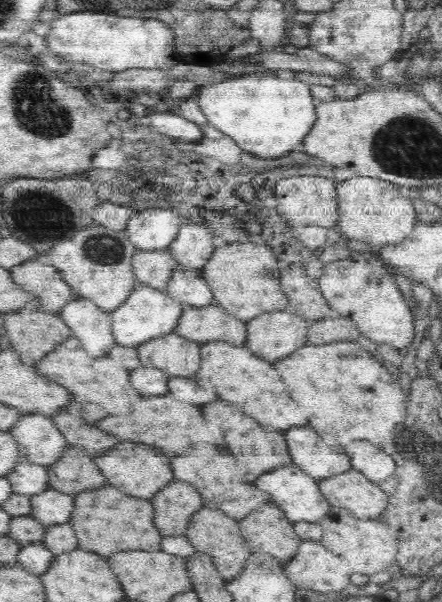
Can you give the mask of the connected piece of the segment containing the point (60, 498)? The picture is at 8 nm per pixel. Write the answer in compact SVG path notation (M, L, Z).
M51 487L31 496L32 512L29 514L39 519L45 526L69 521L73 513L73 497Z

